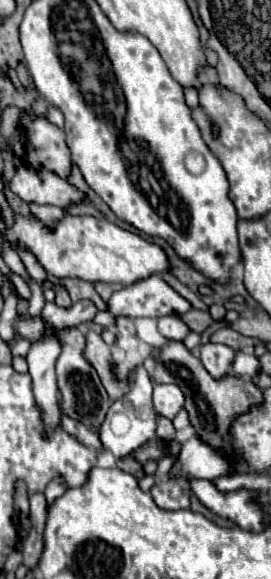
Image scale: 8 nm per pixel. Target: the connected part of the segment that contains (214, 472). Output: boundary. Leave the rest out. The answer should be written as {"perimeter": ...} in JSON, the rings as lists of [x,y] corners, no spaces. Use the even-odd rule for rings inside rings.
{"perimeter":[[[197,436],[183,442],[183,450],[179,450],[179,458],[175,460],[171,474],[181,478],[219,478],[231,470],[227,460],[215,452],[211,446],[201,442]]]}

